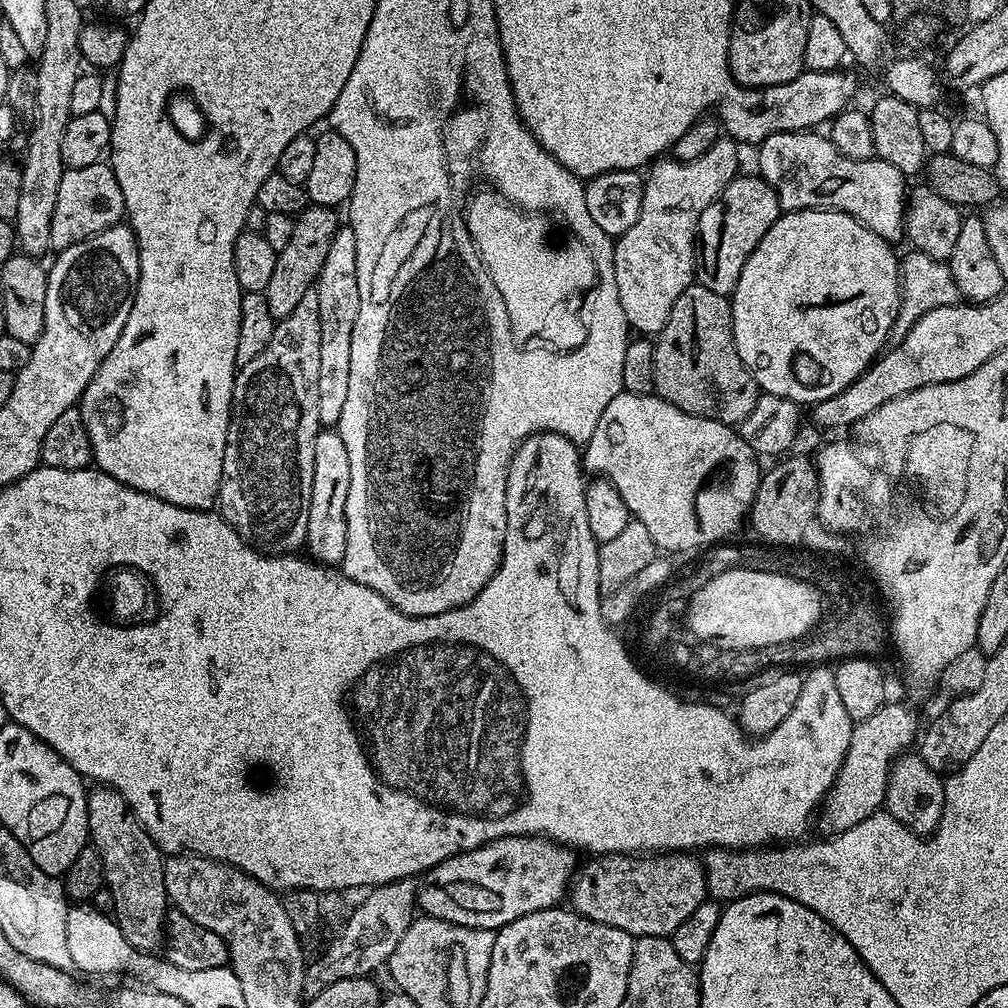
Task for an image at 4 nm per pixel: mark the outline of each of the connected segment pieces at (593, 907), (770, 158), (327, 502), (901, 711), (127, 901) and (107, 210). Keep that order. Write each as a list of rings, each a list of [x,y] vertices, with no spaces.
[[[609,852],[597,855],[589,864],[581,863],[570,884],[570,907],[580,916],[590,918],[594,922],[602,922],[606,926],[614,926],[618,930],[626,930],[633,938],[638,936],[667,936],[672,932],[708,896],[706,886],[705,865],[696,861],[695,855],[687,852],[661,852],[659,854],[629,854],[627,852]]]
[[[816,130],[770,134],[758,145],[758,152],[759,175],[778,194],[784,212],[827,208],[829,212],[850,214],[850,218],[862,222],[883,240],[896,242],[904,236],[906,178],[890,162],[846,158],[827,135]]]
[[[322,430],[314,442],[314,482],[310,486],[310,518],[306,518],[306,538],[304,539],[307,555],[317,564],[343,565],[346,554],[346,494],[350,494],[350,457],[346,454],[346,442],[342,442],[339,431]]]
[[[885,702],[878,710],[874,710],[874,714],[870,714],[870,718],[853,723],[846,758],[818,812],[818,824],[820,820],[824,834],[839,834],[850,830],[850,826],[858,826],[858,822],[870,814],[881,811],[892,764],[911,749],[908,747],[917,736],[916,716],[904,704]]]
[[[107,786],[93,789],[88,792],[88,839],[102,858],[104,882],[110,894],[114,894],[116,925],[130,946],[140,952],[155,953],[164,943],[164,925],[170,911],[164,877],[165,853],[140,825],[121,792]]]
[[[111,163],[65,168],[62,182],[58,182],[58,202],[54,202],[54,222],[50,224],[52,248],[69,248],[102,230],[112,228],[125,219],[122,186],[114,178]]]

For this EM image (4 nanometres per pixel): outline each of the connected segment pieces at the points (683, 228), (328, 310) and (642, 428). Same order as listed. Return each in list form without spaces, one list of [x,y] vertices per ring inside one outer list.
[[[719,138],[701,157],[693,161],[682,161],[675,158],[660,158],[647,169],[642,194],[642,214],[638,222],[626,230],[615,241],[614,282],[618,282],[618,299],[622,301],[622,310],[626,313],[629,329],[640,334],[658,334],[678,302],[678,294],[686,286],[694,283],[696,274],[696,231],[702,218],[702,210],[710,206],[722,194],[722,190],[731,180],[735,180],[740,168],[740,152],[737,141],[731,138]]]
[[[351,226],[337,227],[334,242],[330,242],[330,251],[326,253],[326,262],[314,287],[318,294],[318,318],[322,334],[322,342],[318,346],[318,418],[321,425],[336,426],[342,418],[342,406],[346,406],[346,386],[350,382],[350,338],[354,334],[354,322],[358,318],[360,305],[358,242],[354,238],[354,230]]]
[[[625,391],[617,394],[611,400],[610,406],[606,406],[606,410],[602,410],[602,418],[598,418],[598,426],[594,426],[594,434],[590,434],[588,443],[583,445],[582,463],[585,473],[610,481],[614,486],[614,490],[618,490],[618,494],[622,494],[622,502],[626,502],[629,513],[631,513],[635,520],[642,522],[642,526],[646,526],[646,530],[650,530],[650,538],[654,538],[657,549],[664,551],[665,548],[666,551],[664,552],[668,554],[671,554],[670,552],[692,551],[695,553],[697,550],[707,549],[717,542],[727,541],[724,539],[731,532],[738,531],[740,523],[743,522],[744,524],[749,519],[749,512],[755,500],[755,492],[759,488],[762,475],[761,461],[733,425],[723,424],[717,420],[702,418],[694,414],[686,414],[686,410],[678,410],[678,406],[666,402],[662,397],[655,394],[639,396],[633,392]]]

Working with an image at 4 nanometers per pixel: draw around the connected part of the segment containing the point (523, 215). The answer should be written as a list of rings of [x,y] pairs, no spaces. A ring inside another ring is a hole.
[[[495,190],[478,193],[477,196],[469,202],[468,213],[463,213],[462,219],[472,239],[472,245],[476,247],[476,253],[480,255],[480,261],[486,266],[490,282],[494,282],[494,286],[498,286],[498,294],[502,294],[502,302],[506,302],[506,314],[510,322],[510,330],[517,341],[545,340],[546,343],[553,344],[553,346],[556,347],[553,349],[556,350],[571,350],[582,346],[582,342],[588,333],[586,323],[586,297],[596,284],[596,263],[594,262],[594,258],[590,258],[590,250],[586,250],[584,243],[567,230],[561,230],[561,232],[559,232],[559,230],[548,221],[551,219],[549,219],[547,215],[533,214],[525,212],[515,206],[510,206],[508,201]]]

